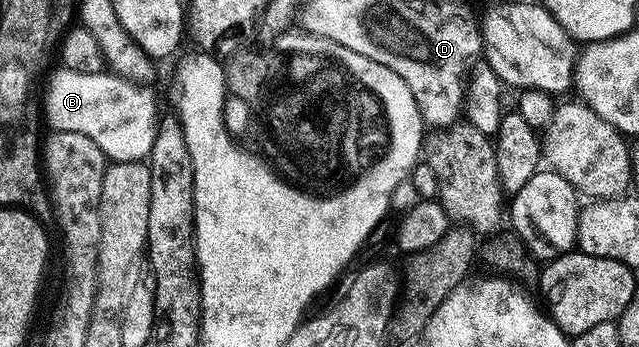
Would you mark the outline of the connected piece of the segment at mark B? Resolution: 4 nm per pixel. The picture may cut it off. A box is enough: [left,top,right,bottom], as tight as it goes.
[43,67,158,163]

